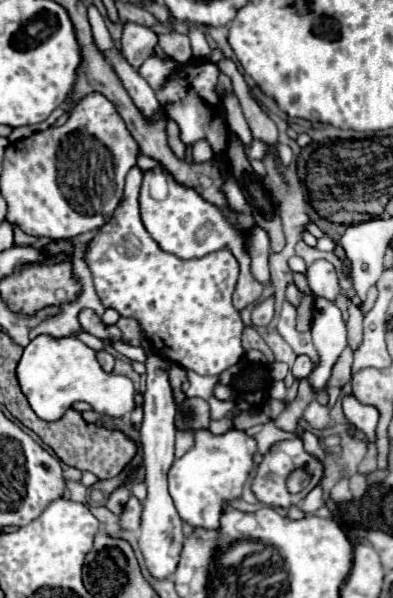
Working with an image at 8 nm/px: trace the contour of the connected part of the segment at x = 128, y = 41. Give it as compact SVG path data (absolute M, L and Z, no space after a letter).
M125 23L123 25L123 47L121 47L121 53L125 55L125 59L133 67L139 67L139 65L143 65L143 61L147 57L153 57L157 43L159 43L159 39L157 39L157 33L153 29L141 27L141 25L133 25L133 23Z

